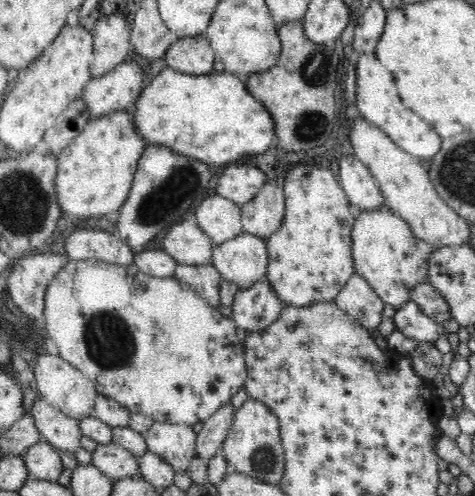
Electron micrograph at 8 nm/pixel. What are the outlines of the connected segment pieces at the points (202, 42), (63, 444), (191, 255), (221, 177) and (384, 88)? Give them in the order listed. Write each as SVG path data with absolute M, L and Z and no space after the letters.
M205 35L176 38L169 46L165 55L165 60L167 61L168 66L180 71L181 73L191 74L194 77L200 77L201 75L209 75L214 72L212 66L214 66L216 58Z
M44 399L34 401L30 413L43 440L62 451L76 451L81 447L83 434L77 419L70 418Z
M191 216L170 228L162 240L162 249L183 265L210 265L213 242Z
M254 164L230 166L224 172L218 172L218 180L213 182L216 192L241 206L251 201L260 192L266 182L266 174Z
M361 53L355 57L356 65L356 97L355 104L358 108L359 116L364 118L364 122L380 129L395 144L408 154L420 158L432 158L441 147L440 136L424 122L418 118L401 101L399 94L396 94L396 86L392 86L392 78L388 78L388 70L376 62L374 53Z

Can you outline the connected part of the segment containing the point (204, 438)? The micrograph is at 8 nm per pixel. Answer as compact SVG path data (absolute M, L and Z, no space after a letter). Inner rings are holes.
M224 404L220 409L204 421L204 427L197 433L195 442L196 457L209 461L220 453L224 439L228 436L233 422L233 406Z

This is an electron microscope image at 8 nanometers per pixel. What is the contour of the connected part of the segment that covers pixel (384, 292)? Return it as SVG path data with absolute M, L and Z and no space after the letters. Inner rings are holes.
M388 206L370 212L356 212L351 232L351 253L353 268L380 297L382 303L404 306L412 302L409 292L418 283L427 280L427 258L437 251L434 246L418 240L407 224Z

